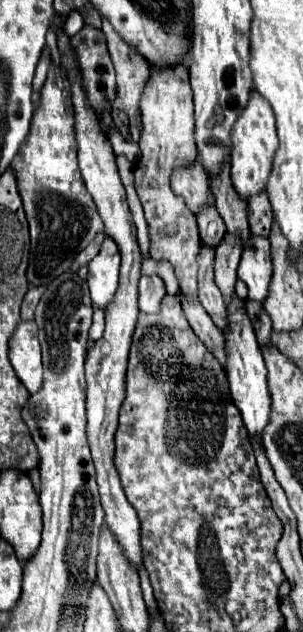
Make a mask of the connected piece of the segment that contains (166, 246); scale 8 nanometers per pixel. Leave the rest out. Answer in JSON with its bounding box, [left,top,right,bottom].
[135,64,201,300]

